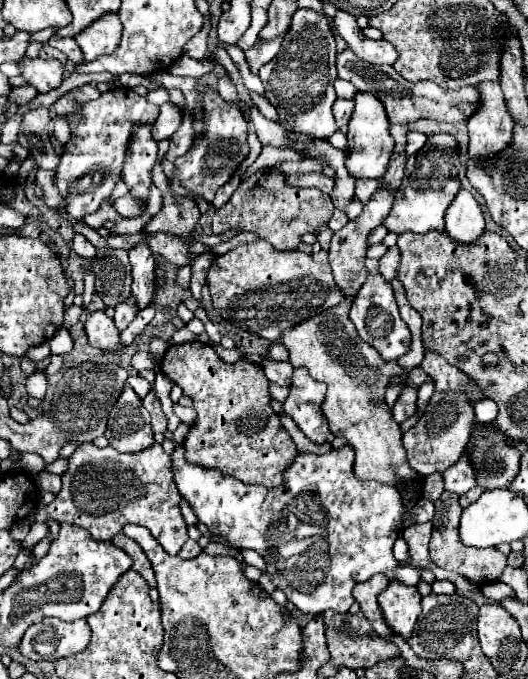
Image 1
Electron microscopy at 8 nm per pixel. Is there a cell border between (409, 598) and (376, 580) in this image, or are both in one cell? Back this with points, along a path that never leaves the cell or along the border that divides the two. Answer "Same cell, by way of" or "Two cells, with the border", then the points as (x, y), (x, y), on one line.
Two cells, with the border (390, 581), (389, 586), (378, 596), (378, 604), (387, 627), (394, 634)

